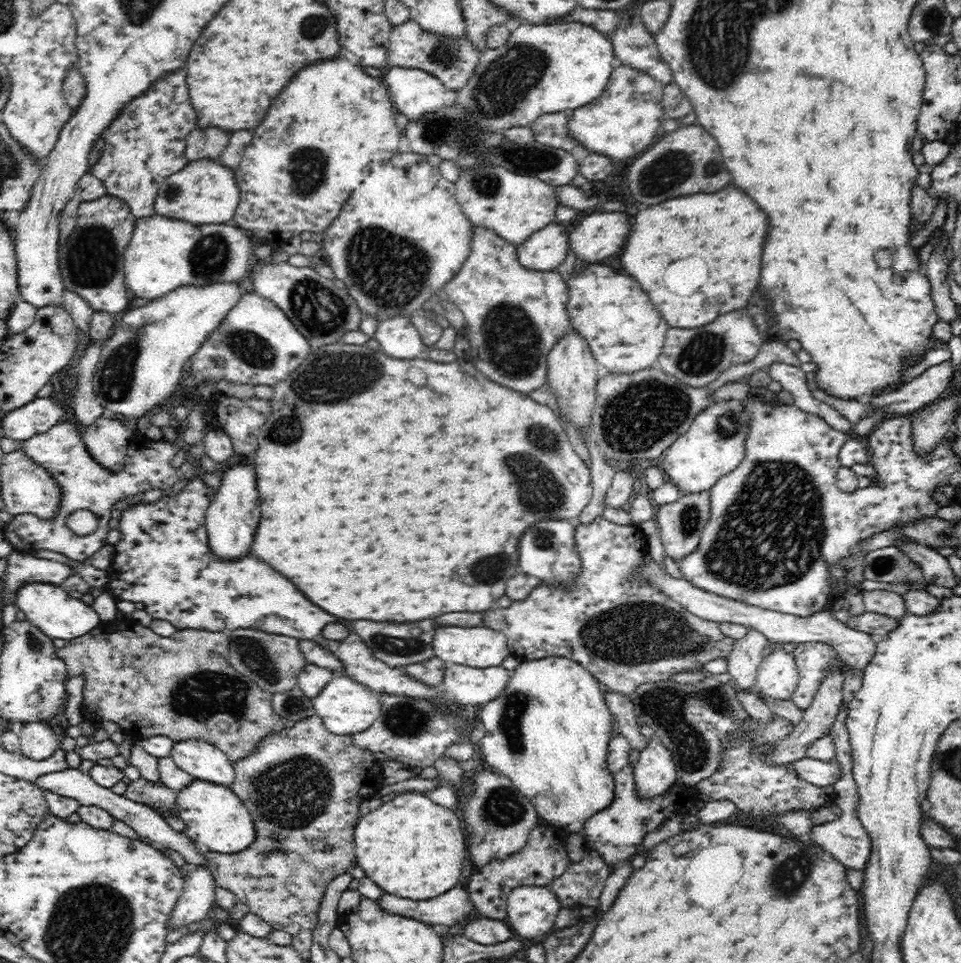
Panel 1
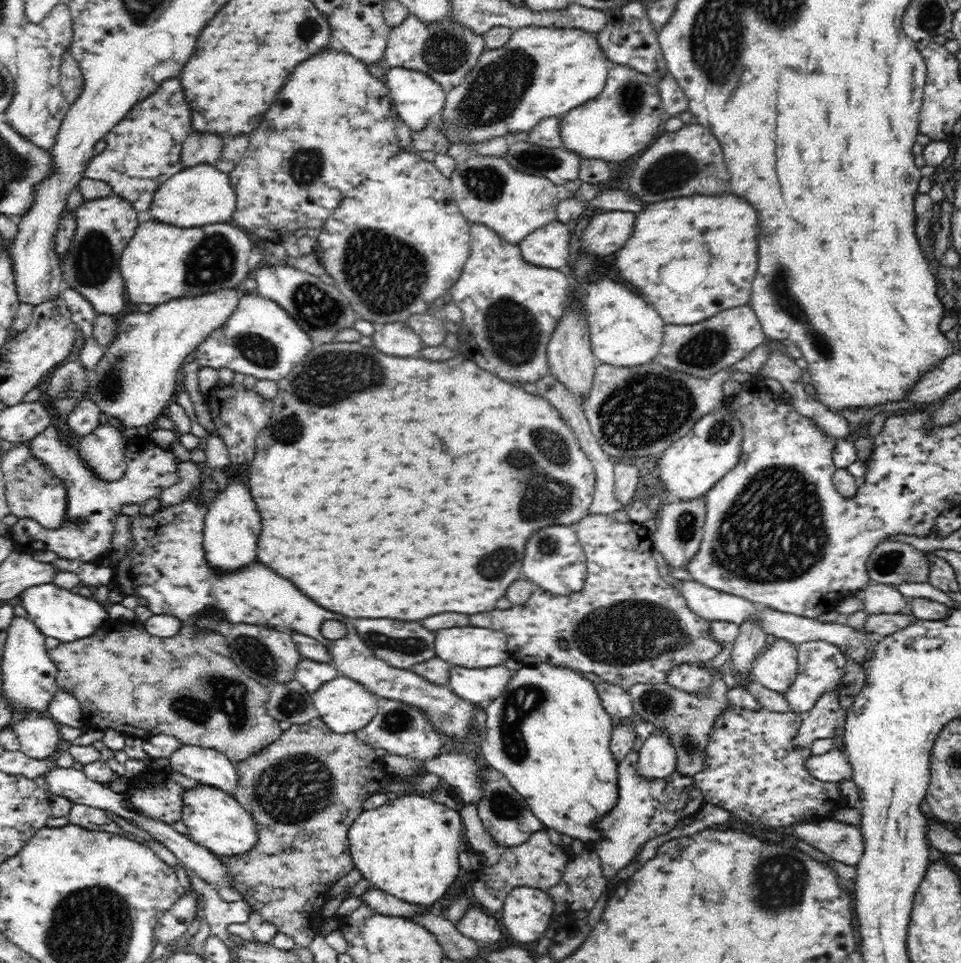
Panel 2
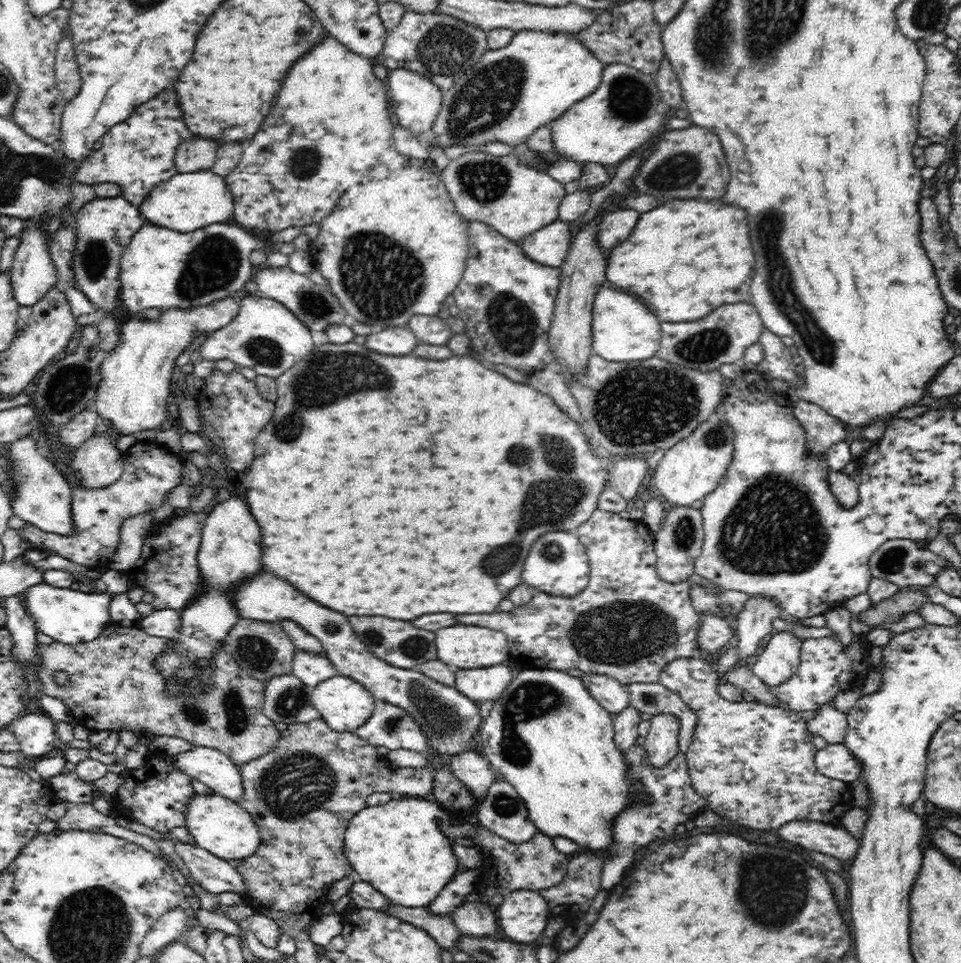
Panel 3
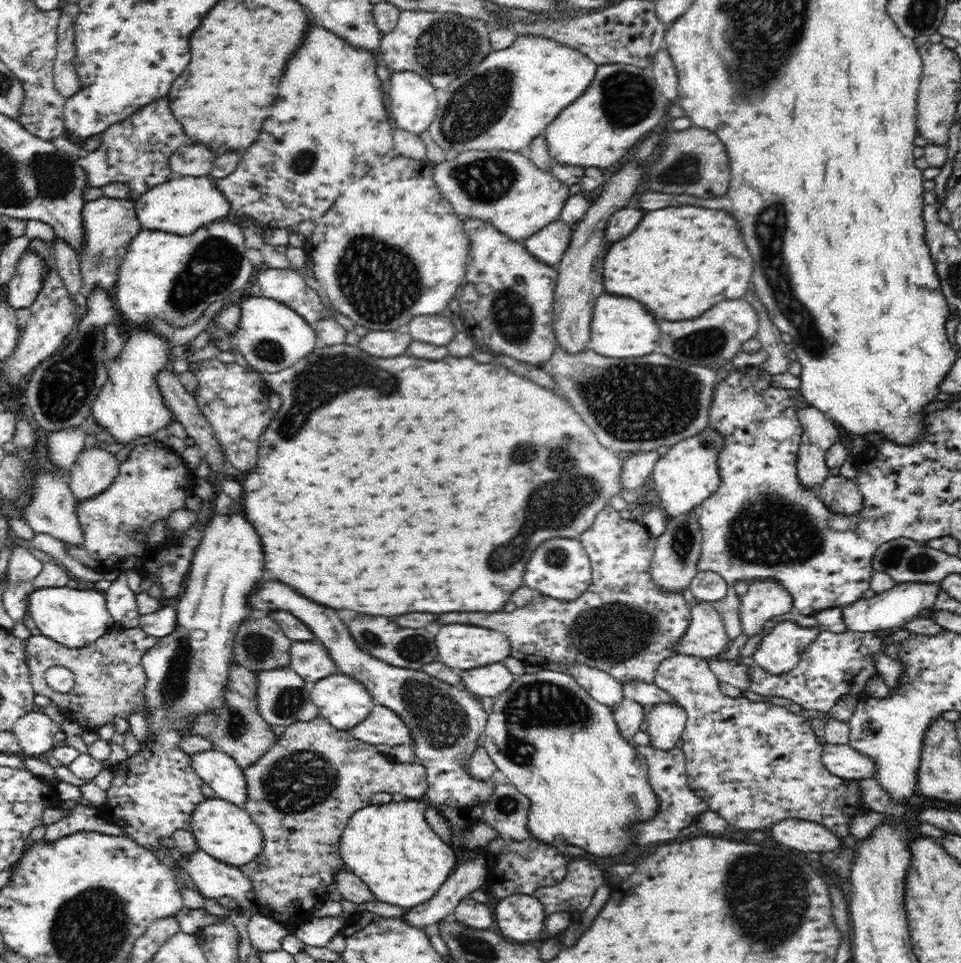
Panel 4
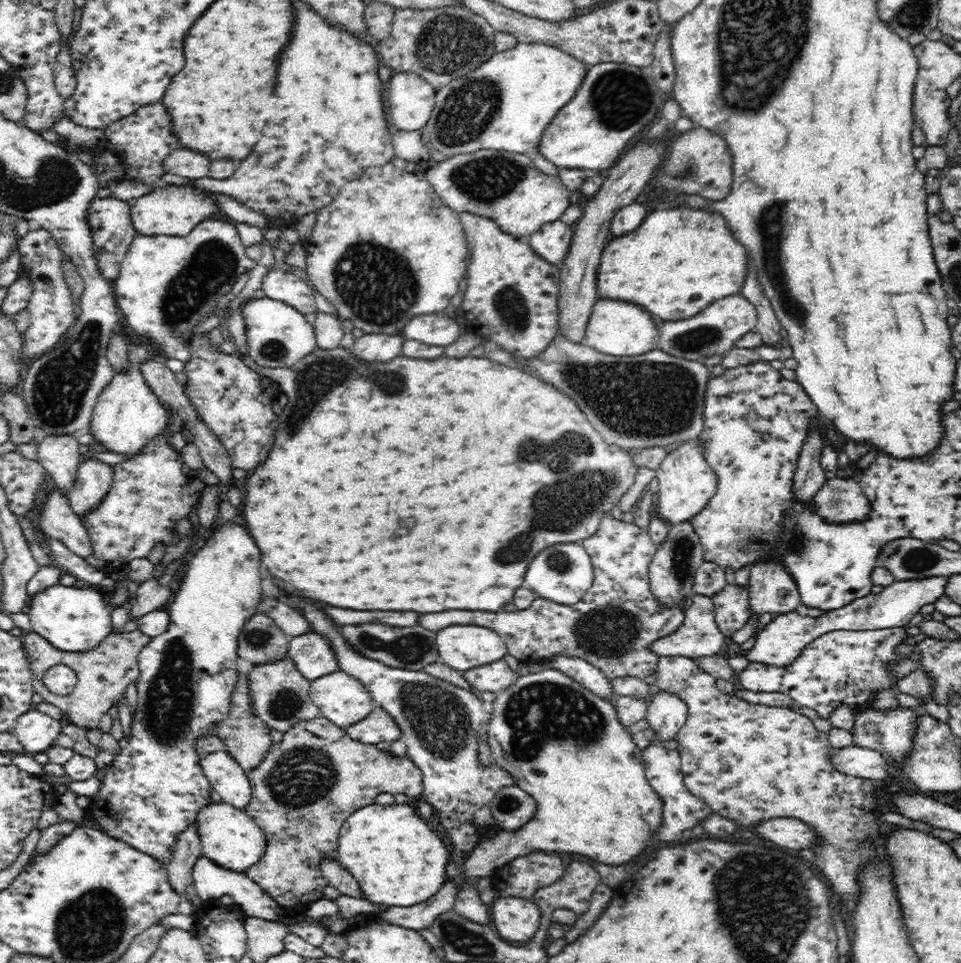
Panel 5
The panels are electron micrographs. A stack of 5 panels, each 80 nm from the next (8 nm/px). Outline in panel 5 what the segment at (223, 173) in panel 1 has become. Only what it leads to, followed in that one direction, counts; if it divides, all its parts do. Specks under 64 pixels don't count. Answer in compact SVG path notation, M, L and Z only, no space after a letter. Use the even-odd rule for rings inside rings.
M162 184L145 196L132 200L131 217L134 229L142 235L187 235L200 222L214 218L221 211L216 194L194 185Z

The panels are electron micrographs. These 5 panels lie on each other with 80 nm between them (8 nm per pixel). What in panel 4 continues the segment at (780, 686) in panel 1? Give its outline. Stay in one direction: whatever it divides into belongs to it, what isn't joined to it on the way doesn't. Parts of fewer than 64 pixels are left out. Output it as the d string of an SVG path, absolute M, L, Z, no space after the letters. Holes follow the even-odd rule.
M782 621L772 623L769 630L756 641L755 650L753 652L754 662L756 666L763 672L771 676L782 676L782 674L790 674L792 670L798 666L802 652L806 646L813 642L818 636L819 629L809 630L797 626L794 621Z

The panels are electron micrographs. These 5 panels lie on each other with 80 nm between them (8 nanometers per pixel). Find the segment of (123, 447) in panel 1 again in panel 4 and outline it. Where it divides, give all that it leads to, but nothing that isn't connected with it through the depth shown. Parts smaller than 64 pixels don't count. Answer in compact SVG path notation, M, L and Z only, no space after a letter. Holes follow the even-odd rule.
M100 445L82 450L68 471L68 483L76 500L100 494L116 480L121 461Z

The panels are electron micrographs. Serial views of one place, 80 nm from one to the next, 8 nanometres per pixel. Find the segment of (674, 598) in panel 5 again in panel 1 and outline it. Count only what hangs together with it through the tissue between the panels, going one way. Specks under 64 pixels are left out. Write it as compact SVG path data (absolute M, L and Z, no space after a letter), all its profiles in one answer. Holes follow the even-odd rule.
M709 490L694 494L688 492L688 494L682 494L674 502L661 504L656 512L655 522L663 542L663 547L665 548L665 553L670 558L680 560L680 558L684 558L684 556L688 556L690 552L696 550L696 546L700 542L702 530L710 518L710 505Z

